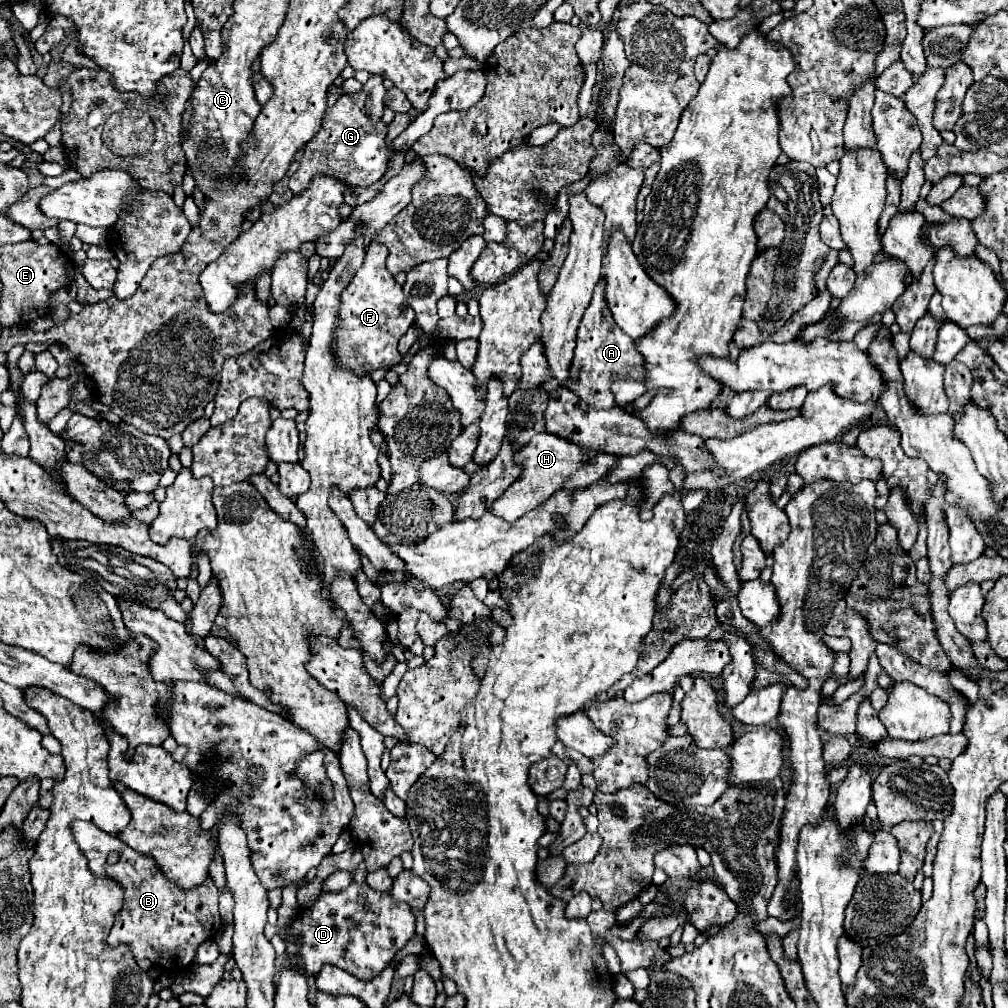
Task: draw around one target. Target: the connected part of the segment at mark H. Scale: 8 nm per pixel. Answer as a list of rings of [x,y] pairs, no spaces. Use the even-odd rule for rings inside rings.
[[[551,432],[535,434],[533,440],[517,454],[517,462],[523,464],[521,476],[509,486],[509,490],[499,500],[495,500],[495,504],[491,506],[491,512],[503,516],[507,522],[515,522],[523,514],[545,504],[549,500],[549,496],[553,496],[557,490],[563,488],[567,478],[571,478],[583,466],[591,464],[591,460],[595,456],[597,454],[589,452],[587,448],[583,448],[583,446],[563,438],[563,436],[555,436]]]

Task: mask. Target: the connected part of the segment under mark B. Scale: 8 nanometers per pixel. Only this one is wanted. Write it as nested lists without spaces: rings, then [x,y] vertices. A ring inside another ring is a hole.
[[[75,822],[71,826],[79,848],[89,860],[89,868],[97,876],[107,874],[125,888],[123,910],[119,912],[107,942],[113,946],[119,942],[131,944],[131,952],[137,960],[149,958],[155,966],[173,972],[185,970],[193,962],[197,946],[203,940],[213,938],[217,930],[215,924],[223,922],[219,916],[219,890],[212,879],[208,878],[195,890],[183,892],[183,888],[171,884],[171,880],[167,880],[167,876],[159,872],[159,866],[151,856],[135,852],[133,848],[129,848],[121,840],[115,840],[91,822]],[[113,850],[119,852],[119,862],[107,864],[107,856]]]

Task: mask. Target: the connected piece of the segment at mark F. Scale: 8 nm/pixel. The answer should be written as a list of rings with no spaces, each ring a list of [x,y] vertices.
[[[371,242],[367,246],[367,256],[363,266],[357,270],[349,286],[341,296],[341,326],[337,330],[335,354],[339,356],[339,364],[347,368],[359,368],[359,364],[369,364],[369,372],[379,366],[393,366],[401,360],[397,352],[399,338],[409,330],[415,322],[415,312],[407,306],[403,288],[395,282],[393,274],[387,270],[387,248],[379,242]]]

